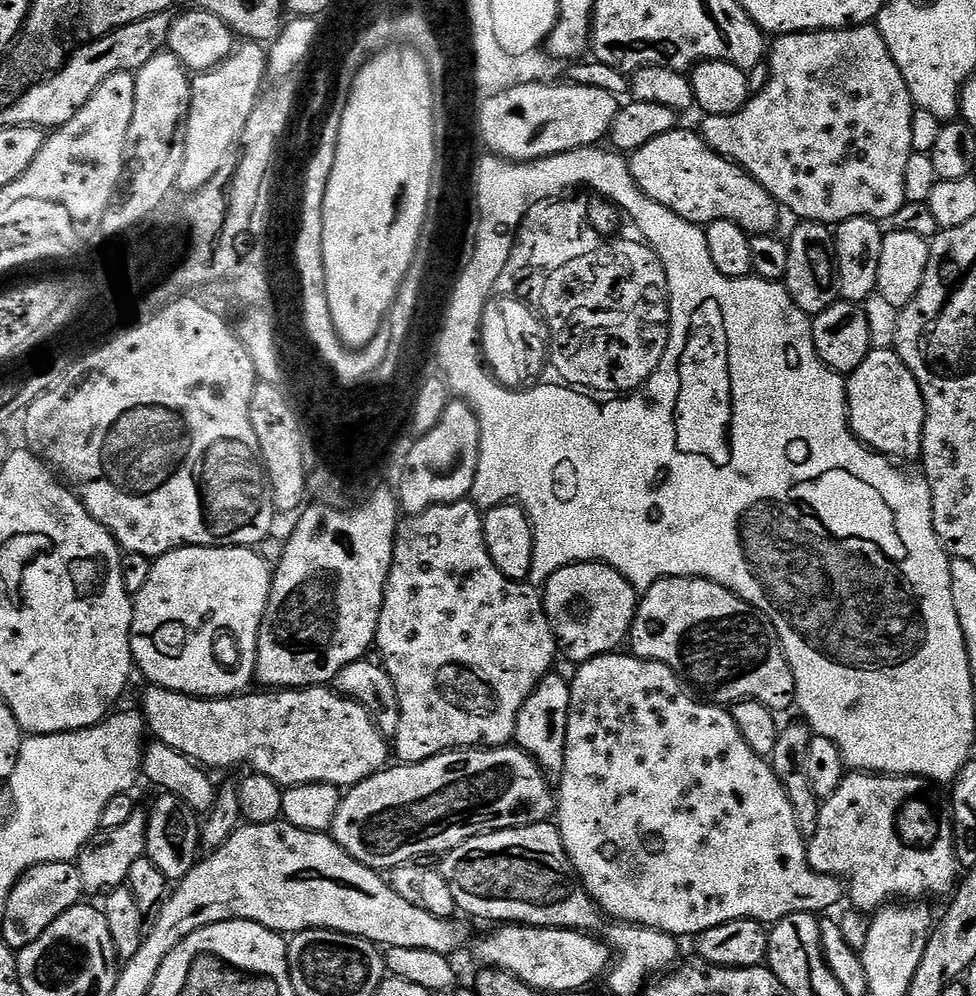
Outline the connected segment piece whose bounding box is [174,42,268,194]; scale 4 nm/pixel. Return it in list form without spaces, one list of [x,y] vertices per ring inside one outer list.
[[[240,42],[232,55],[209,72],[191,77],[192,96],[188,101],[188,118],[182,125],[184,153],[178,156],[180,168],[174,181],[177,189],[192,194],[205,186],[217,173],[225,153],[237,147],[247,119],[259,100],[268,76],[268,53],[260,42]]]

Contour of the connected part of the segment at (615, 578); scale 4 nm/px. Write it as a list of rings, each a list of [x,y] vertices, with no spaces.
[[[571,564],[558,570],[543,585],[544,612],[552,624],[552,632],[556,636],[559,651],[567,659],[572,659],[576,664],[582,665],[595,656],[607,656],[615,653],[620,643],[629,639],[632,623],[636,617],[638,593],[636,587],[618,570],[608,564]]]

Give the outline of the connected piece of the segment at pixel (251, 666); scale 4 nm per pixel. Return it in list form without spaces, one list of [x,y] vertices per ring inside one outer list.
[[[178,546],[165,556],[157,556],[152,560],[150,579],[146,586],[134,594],[132,606],[132,659],[135,667],[140,668],[149,676],[153,685],[169,688],[175,692],[184,692],[187,696],[202,696],[205,698],[227,698],[245,691],[249,683],[253,683],[256,674],[256,655],[258,654],[258,634],[264,625],[264,615],[268,599],[272,593],[273,569],[259,556],[255,547],[251,548],[193,548]]]

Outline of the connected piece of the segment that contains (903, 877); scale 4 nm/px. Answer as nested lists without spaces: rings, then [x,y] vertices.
[[[857,771],[845,775],[838,790],[823,797],[818,826],[807,841],[808,865],[822,876],[852,876],[848,882],[848,898],[852,900],[851,905],[864,914],[875,913],[893,898],[947,897],[953,891],[958,871],[952,817],[940,813],[931,790],[929,781],[921,776],[882,776]]]

